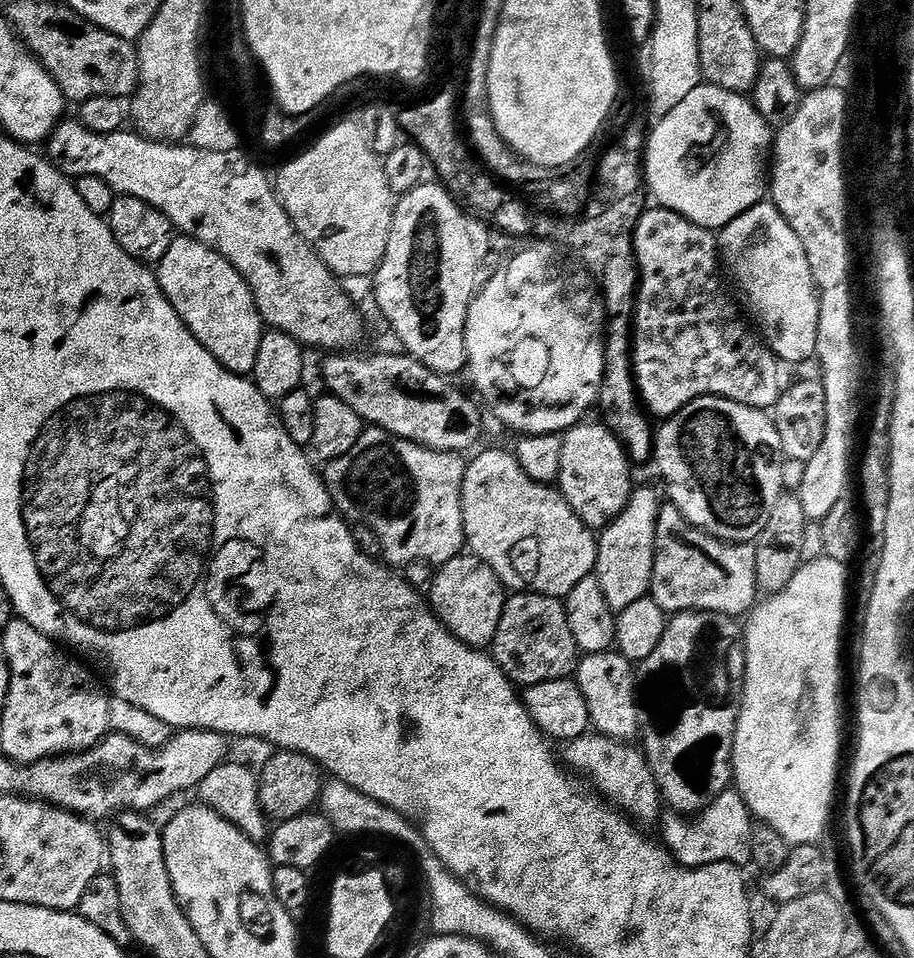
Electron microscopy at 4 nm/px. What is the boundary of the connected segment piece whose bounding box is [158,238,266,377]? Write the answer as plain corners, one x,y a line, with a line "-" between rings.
177,238
158,265
160,289
182,322
214,354
226,370
251,377
256,370
258,350
266,331
264,319
248,283
234,266
213,248
196,240

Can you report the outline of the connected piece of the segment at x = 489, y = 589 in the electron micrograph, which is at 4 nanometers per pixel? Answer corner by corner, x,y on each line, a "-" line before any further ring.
471,554
453,556
439,565
437,572
440,573
432,580
432,600
430,596
430,607
436,613
436,619
462,643
469,644
471,648
487,649
496,636
504,613
506,589
498,574

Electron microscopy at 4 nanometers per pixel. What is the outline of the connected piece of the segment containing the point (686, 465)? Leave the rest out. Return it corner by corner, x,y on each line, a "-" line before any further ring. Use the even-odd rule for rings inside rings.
703,396
690,402
678,414
667,417
654,432
654,464
664,475
668,496
677,513
703,532
729,544
752,544
767,528
774,502
784,486
782,438
775,419
767,411
751,408
721,396

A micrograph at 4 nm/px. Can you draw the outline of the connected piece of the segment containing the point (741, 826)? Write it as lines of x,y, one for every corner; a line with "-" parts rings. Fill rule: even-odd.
724,792
697,816
673,812
666,814
662,820
663,843
684,868
705,868
706,865
722,863
744,868
751,863
754,824
739,792

